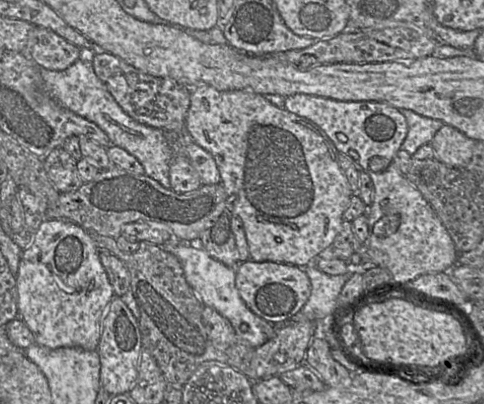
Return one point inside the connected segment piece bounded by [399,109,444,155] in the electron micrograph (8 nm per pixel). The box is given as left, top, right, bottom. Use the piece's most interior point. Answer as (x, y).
(421, 130)

